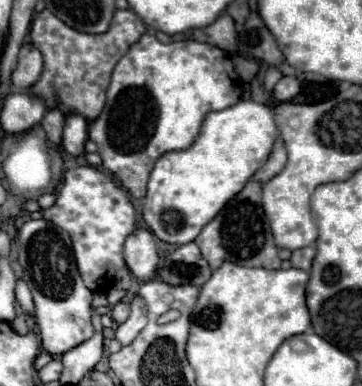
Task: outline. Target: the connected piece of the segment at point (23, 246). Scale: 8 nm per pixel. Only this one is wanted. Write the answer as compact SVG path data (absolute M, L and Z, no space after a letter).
M28 220L18 230L18 262L24 270L24 280L34 296L36 324L40 328L42 346L52 356L62 356L70 348L82 344L94 334L92 328L92 292L84 286L74 252L70 234L48 220Z

